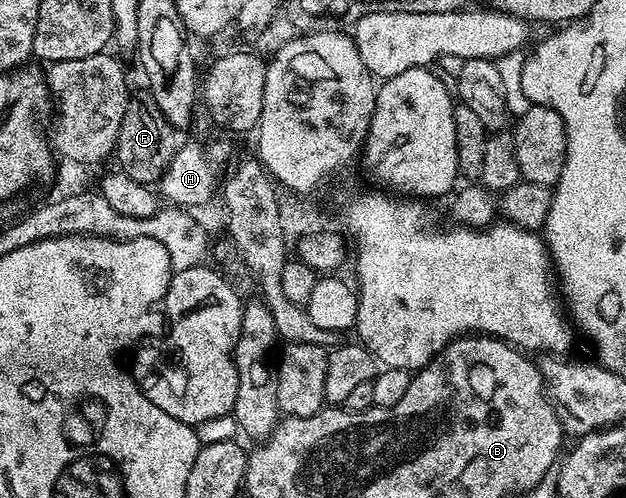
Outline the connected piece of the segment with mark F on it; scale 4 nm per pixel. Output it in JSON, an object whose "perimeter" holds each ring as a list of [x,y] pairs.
{"perimeter":[[[148,94],[136,95],[128,101],[126,114],[122,118],[118,140],[114,151],[119,171],[144,185],[159,183],[180,147],[180,134],[165,118],[160,108]]]}

